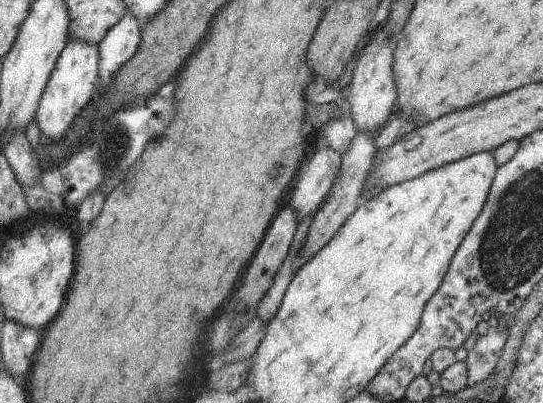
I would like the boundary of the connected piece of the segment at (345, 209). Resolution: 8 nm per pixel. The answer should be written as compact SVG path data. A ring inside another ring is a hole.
M359 132L353 138L350 148L344 153L339 173L332 183L332 188L326 197L325 204L317 210L295 259L295 273L299 271L301 265L310 262L336 236L337 231L341 229L341 226L359 207L357 203L358 197L362 193L368 172L374 165L376 154L376 147L374 146L375 137L376 135L373 134L361 134Z

